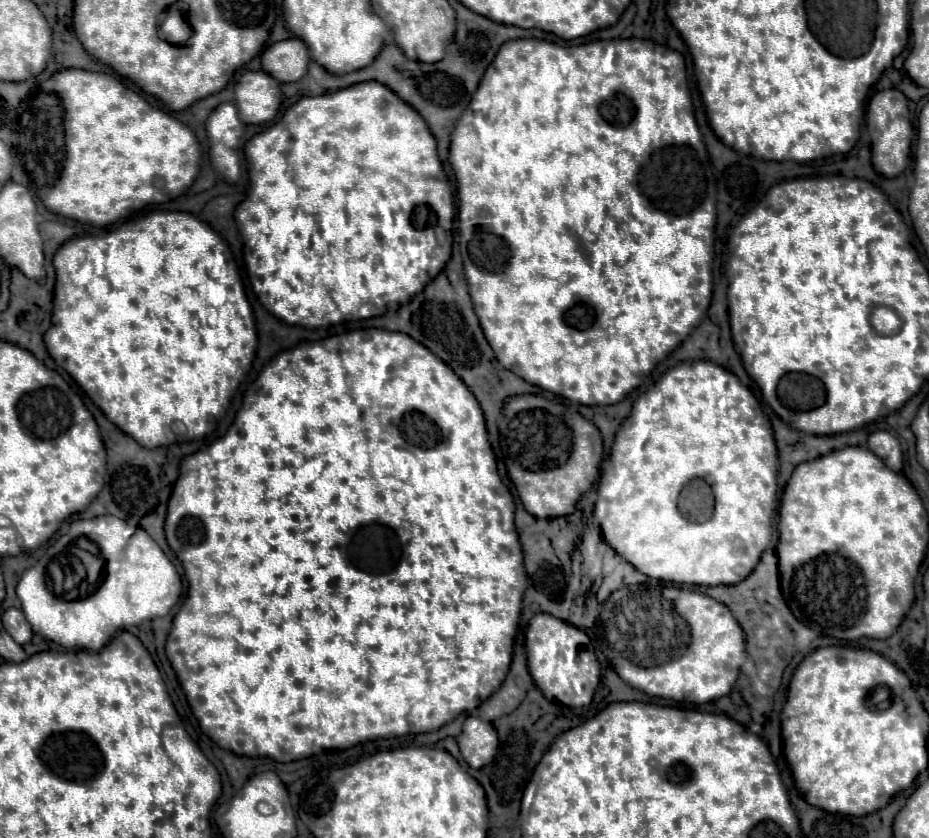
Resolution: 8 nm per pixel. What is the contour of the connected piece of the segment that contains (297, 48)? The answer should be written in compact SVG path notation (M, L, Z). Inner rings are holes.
M288 38L282 42L274 42L262 54L262 70L272 74L280 82L296 82L300 80L310 62L310 52L300 38Z

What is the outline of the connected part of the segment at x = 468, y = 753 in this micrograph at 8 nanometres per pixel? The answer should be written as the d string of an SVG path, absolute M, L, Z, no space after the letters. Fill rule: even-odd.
M468 716L463 724L462 734L456 740L470 768L482 768L496 756L498 734L490 722Z

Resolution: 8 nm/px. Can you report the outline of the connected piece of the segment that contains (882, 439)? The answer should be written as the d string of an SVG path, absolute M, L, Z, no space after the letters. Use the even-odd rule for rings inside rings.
M878 430L878 432L872 432L870 438L868 438L868 448L886 462L888 468L894 468L896 472L902 470L902 450L900 450L900 444L898 440L884 432L884 430ZM892 448L894 448L894 454L892 454Z

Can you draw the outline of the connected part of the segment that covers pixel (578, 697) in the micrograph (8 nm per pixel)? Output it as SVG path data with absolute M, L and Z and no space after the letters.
M540 612L528 624L526 654L530 674L548 700L556 700L570 708L588 706L592 702L594 690L600 682L600 664L590 638L582 630L546 612Z

